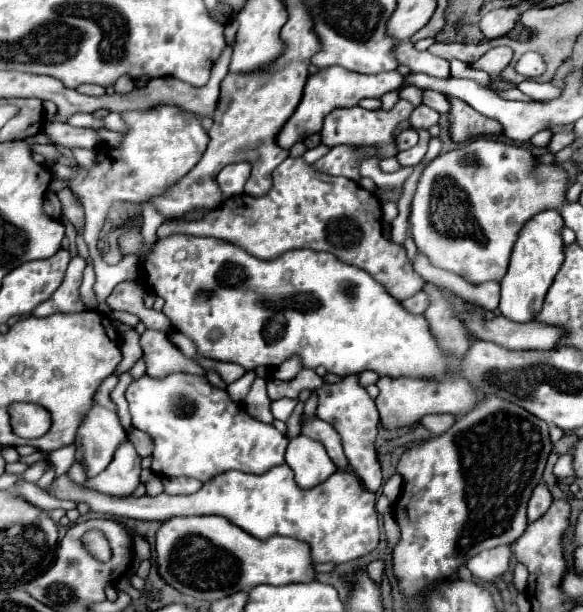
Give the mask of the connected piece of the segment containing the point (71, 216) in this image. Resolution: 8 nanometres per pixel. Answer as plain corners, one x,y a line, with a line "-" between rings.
63,187
59,193
57,193
57,197
61,199
61,205
63,205
63,213
67,215
67,219
77,227
77,229
81,229
83,227
83,221
85,221
85,217
83,217
83,209
75,203
75,199
73,199
73,193
71,193
71,189
69,187

